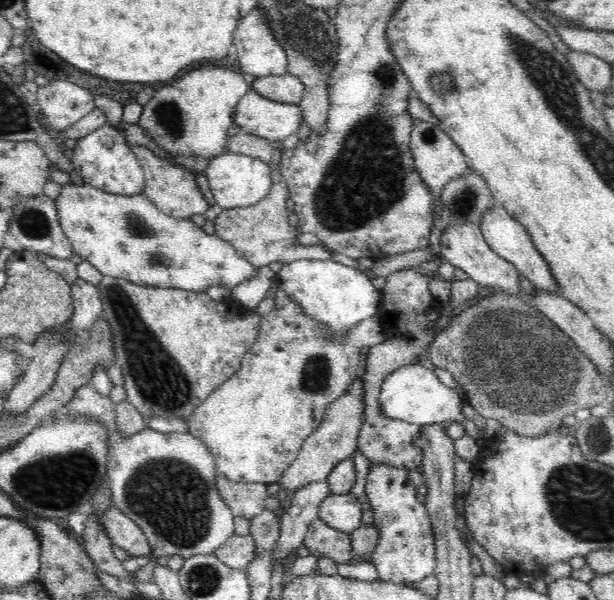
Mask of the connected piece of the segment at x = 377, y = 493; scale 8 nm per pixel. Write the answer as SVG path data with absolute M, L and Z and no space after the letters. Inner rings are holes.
M370 461L365 494L374 512L373 525L380 532L378 545L370 561L382 581L408 584L434 574L434 531L426 507L417 498L417 488L410 484L409 471Z

